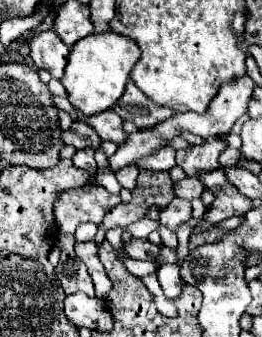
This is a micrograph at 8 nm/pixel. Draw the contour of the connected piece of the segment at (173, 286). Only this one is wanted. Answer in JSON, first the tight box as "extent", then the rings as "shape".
{"extent":[157,264,183,298],"shape":[[[161,264],[157,268],[157,276],[159,276],[159,284],[163,288],[163,294],[167,298],[177,298],[181,294],[183,280],[179,276],[179,266],[177,264]]]}

